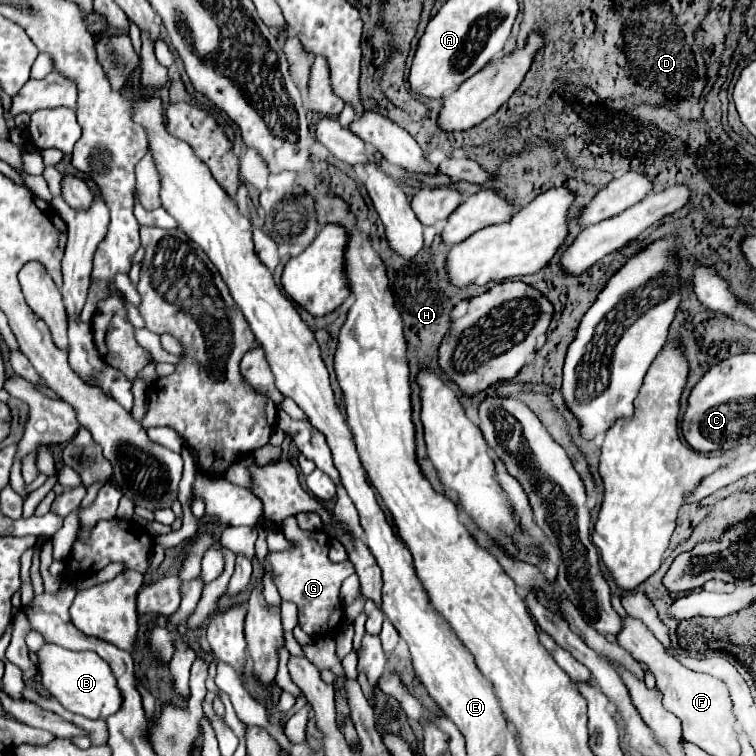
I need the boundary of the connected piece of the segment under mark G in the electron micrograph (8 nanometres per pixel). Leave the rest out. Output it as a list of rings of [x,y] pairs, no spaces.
[[[289,516],[287,520],[283,520],[283,524],[279,526],[279,530],[295,542],[295,548],[289,550],[289,552],[275,552],[275,554],[267,554],[265,562],[263,562],[263,574],[271,574],[273,576],[273,582],[281,594],[281,600],[291,600],[299,606],[299,626],[305,634],[309,636],[327,636],[331,634],[331,628],[337,628],[343,620],[343,602],[339,600],[339,588],[343,584],[343,580],[347,576],[351,576],[355,572],[351,560],[345,560],[345,562],[331,562],[327,552],[329,552],[329,536],[323,532],[323,530],[317,530],[317,532],[307,532],[307,530],[301,530],[297,526],[297,520],[293,516]]]

